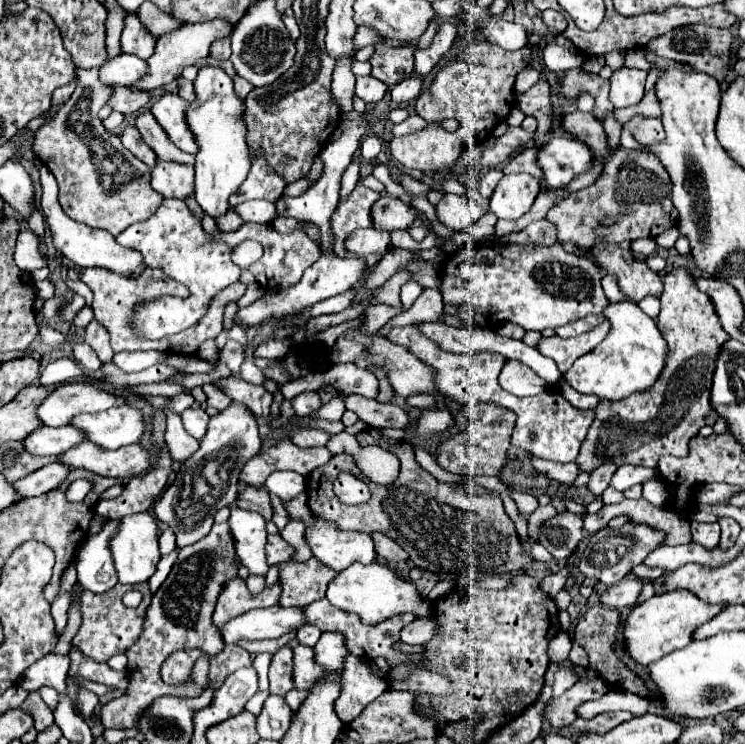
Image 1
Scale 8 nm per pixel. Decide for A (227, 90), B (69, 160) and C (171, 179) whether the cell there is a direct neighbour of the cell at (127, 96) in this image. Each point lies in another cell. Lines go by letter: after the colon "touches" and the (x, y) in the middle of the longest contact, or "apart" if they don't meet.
A: apart
B: touches (108, 96)
C: apart

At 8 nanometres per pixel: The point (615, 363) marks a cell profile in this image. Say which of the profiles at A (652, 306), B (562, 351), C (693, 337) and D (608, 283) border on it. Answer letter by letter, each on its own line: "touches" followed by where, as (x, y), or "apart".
A: touches (645, 312)
B: touches (592, 348)
C: touches (657, 375)
D: touches (617, 301)

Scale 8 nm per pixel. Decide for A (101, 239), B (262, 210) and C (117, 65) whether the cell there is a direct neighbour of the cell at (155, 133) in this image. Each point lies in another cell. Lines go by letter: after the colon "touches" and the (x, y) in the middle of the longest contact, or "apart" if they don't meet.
A: apart
B: apart
C: apart

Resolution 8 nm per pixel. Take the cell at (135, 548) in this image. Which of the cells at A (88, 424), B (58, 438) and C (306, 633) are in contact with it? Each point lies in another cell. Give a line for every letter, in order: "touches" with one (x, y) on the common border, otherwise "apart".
A: apart
B: apart
C: apart

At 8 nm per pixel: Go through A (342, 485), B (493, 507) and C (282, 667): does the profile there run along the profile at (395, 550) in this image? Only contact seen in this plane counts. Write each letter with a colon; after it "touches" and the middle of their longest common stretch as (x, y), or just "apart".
A: apart
B: touches (393, 540)
C: apart

